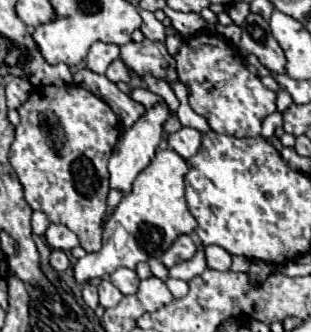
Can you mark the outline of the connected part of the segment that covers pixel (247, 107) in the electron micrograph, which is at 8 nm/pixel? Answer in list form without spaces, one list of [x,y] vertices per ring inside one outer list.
[[[199,33],[199,35],[183,41],[183,45],[177,51],[175,59],[177,59],[179,79],[189,89],[189,103],[191,103],[191,107],[195,109],[195,113],[203,115],[209,121],[209,125],[211,125],[211,129],[215,133],[223,133],[223,135],[231,135],[231,137],[239,137],[239,139],[243,139],[243,137],[257,137],[261,133],[261,121],[277,109],[275,107],[275,97],[277,95],[273,91],[269,91],[261,83],[261,79],[245,67],[243,57],[239,53],[237,53],[237,59],[235,59],[233,49],[217,33]]]

